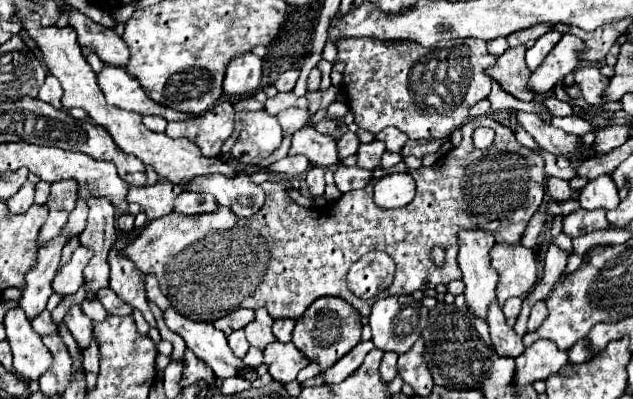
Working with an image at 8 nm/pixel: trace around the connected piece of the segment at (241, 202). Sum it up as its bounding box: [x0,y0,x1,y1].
[183,174,265,216]

